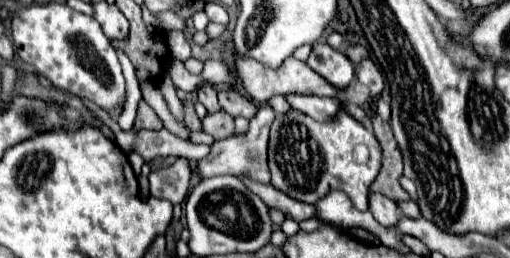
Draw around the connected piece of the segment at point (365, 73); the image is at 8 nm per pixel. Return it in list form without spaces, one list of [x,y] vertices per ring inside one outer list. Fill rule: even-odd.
[[[362,60],[358,70],[356,70],[356,78],[358,78],[360,84],[370,88],[372,98],[378,98],[382,94],[382,90],[384,90],[384,84],[386,84],[384,70],[374,60]]]

